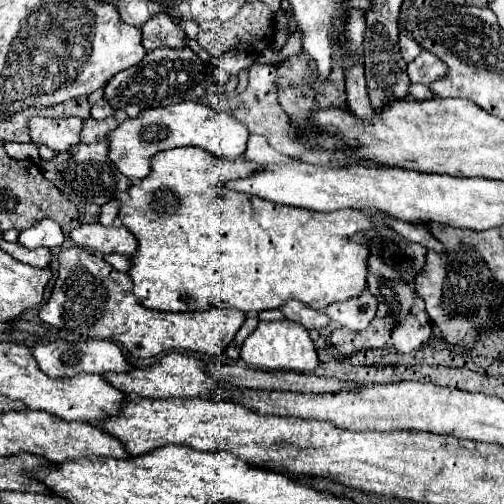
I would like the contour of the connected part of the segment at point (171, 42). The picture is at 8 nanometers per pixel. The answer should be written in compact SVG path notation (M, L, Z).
M158 13L148 19L142 27L142 33L142 43L148 53L158 47L184 47L184 31L178 29L176 21L166 13Z

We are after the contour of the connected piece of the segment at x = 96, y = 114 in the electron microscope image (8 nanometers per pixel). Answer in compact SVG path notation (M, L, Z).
M104 97L98 99L98 101L92 105L92 117L94 117L94 119L104 119L104 117L108 117L108 115L112 115L112 113L114 113L114 109L106 103Z

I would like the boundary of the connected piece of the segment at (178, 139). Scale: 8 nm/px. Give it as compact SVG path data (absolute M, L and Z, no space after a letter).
M182 101L168 107L146 109L134 119L122 121L114 131L108 133L108 159L128 179L142 179L148 175L150 159L166 149L174 147L200 147L220 159L236 159L246 151L248 131L232 115L212 111L206 105L194 101Z

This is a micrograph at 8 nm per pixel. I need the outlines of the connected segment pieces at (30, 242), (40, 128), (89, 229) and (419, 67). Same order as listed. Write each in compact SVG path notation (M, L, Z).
M40 219L36 225L22 231L18 237L18 243L22 243L28 249L38 249L38 247L54 249L60 247L62 241L64 241L64 233L54 219Z
M30 117L28 129L34 143L44 143L50 149L66 151L78 143L82 119L78 117L62 117L62 119L48 119L48 117Z
M82 223L80 227L74 227L68 231L70 239L84 249L90 249L94 253L118 253L130 257L138 241L136 237L126 231L126 227L104 227L102 223Z
M422 51L412 63L408 63L408 75L412 83L430 85L434 79L446 75L446 63L442 63L436 55Z

